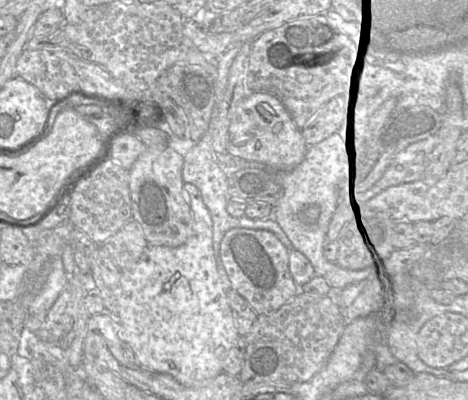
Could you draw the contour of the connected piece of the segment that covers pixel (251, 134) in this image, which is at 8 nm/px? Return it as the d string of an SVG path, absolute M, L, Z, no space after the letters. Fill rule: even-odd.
M267 92L250 93L236 106L228 129L226 153L261 162L271 169L289 171L303 161L306 151L307 144L301 130L275 95Z

